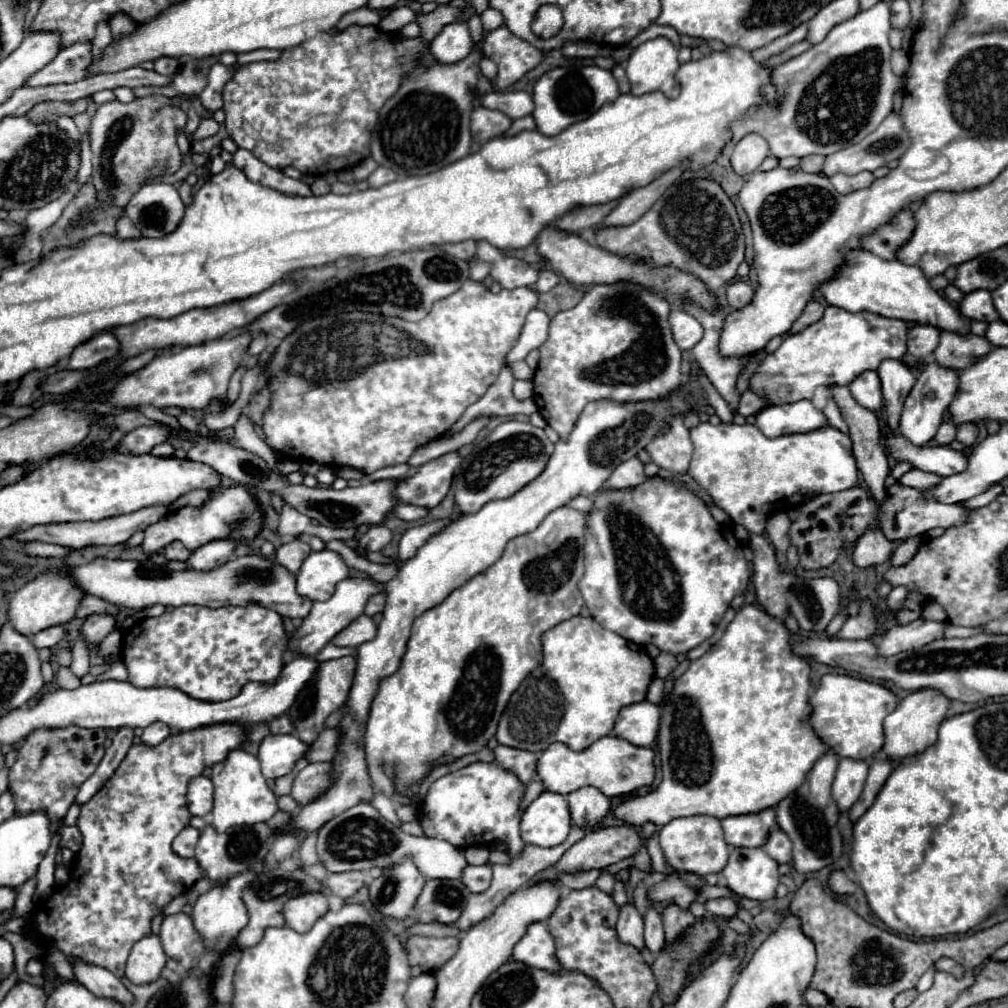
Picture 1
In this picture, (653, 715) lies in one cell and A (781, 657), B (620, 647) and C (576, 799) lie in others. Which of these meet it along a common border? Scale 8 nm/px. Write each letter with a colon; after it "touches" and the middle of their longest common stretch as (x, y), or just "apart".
A: touches (658, 724)
B: touches (621, 709)
C: apart

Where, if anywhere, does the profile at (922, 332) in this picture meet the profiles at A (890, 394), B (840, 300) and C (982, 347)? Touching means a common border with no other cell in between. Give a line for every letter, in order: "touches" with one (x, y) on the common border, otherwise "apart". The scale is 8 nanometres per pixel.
A: touches (907, 365)
B: touches (929, 325)
C: touches (937, 344)

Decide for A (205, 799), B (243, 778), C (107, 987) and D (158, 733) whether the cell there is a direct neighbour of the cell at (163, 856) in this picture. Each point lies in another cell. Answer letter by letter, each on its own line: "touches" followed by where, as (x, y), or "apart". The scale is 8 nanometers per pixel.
A: touches (186, 795)
B: touches (226, 754)
C: touches (96, 965)
D: touches (154, 745)

